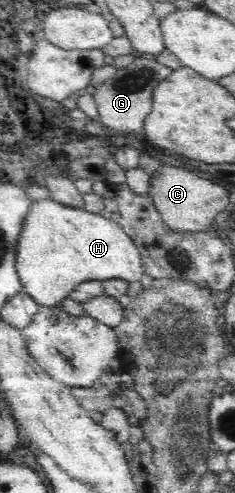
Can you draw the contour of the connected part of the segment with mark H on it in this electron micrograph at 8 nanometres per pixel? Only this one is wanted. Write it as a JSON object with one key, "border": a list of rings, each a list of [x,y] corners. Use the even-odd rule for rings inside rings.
{"border":[[[50,197],[34,200],[29,208],[17,244],[16,268],[23,284],[23,291],[27,292],[40,307],[59,306],[81,282],[122,279],[129,284],[138,282],[145,274],[140,251],[130,235],[126,234],[117,222],[104,218],[101,214],[88,212],[84,208],[66,207],[52,201]]]}

